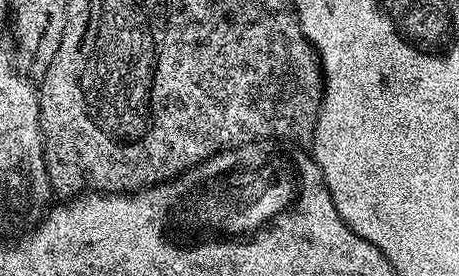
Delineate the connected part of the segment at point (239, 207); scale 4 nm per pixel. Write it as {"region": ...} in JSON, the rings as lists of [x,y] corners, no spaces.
{"region":[[[276,133],[244,135],[241,140],[233,140],[233,144],[221,144],[221,148],[213,148],[209,156],[197,156],[193,164],[185,164],[185,168],[177,168],[177,172],[169,172],[169,176],[161,176],[161,180],[149,180],[149,184],[137,184],[137,188],[84,188],[78,200],[89,200],[89,196],[112,196],[119,198],[135,198],[149,196],[149,192],[169,192],[169,200],[165,200],[165,208],[161,208],[161,240],[165,244],[177,248],[177,252],[193,252],[193,248],[205,244],[253,244],[261,232],[269,232],[269,228],[277,228],[277,220],[286,209],[301,204],[303,198],[303,182],[309,180],[313,172],[315,180],[321,180],[326,199],[333,204],[333,212],[337,212],[337,220],[341,217],[341,207],[333,197],[331,181],[327,179],[327,165],[323,157],[317,156],[317,144],[313,135],[295,138],[278,136]]]}

